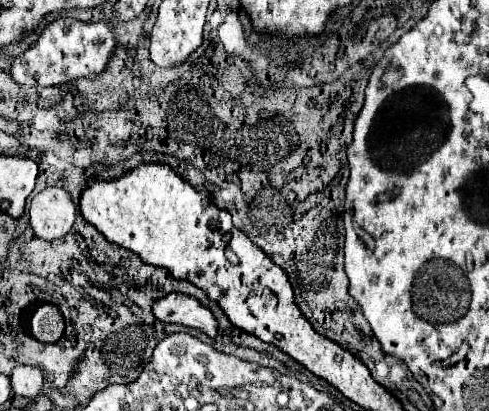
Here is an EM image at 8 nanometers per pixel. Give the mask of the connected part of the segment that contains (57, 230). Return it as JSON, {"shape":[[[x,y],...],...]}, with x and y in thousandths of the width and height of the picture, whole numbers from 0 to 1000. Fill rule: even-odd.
{"shape":[[[94,457],[65,487],[61,550],[86,584],[119,584],[155,535],[155,501],[131,457]]]}

